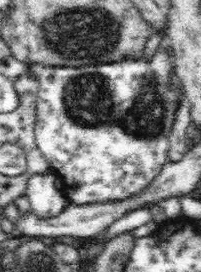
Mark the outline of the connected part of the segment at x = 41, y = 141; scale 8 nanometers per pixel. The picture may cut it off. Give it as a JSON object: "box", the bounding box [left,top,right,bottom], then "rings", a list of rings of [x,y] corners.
{"box":[36,46,179,204],"rings":[[[160,46],[151,60],[141,57],[103,65],[44,66],[37,73],[36,145],[62,181],[60,190],[70,202],[105,204],[139,196],[161,173],[168,163],[169,132],[179,97],[167,83],[173,69],[173,56]]]}

